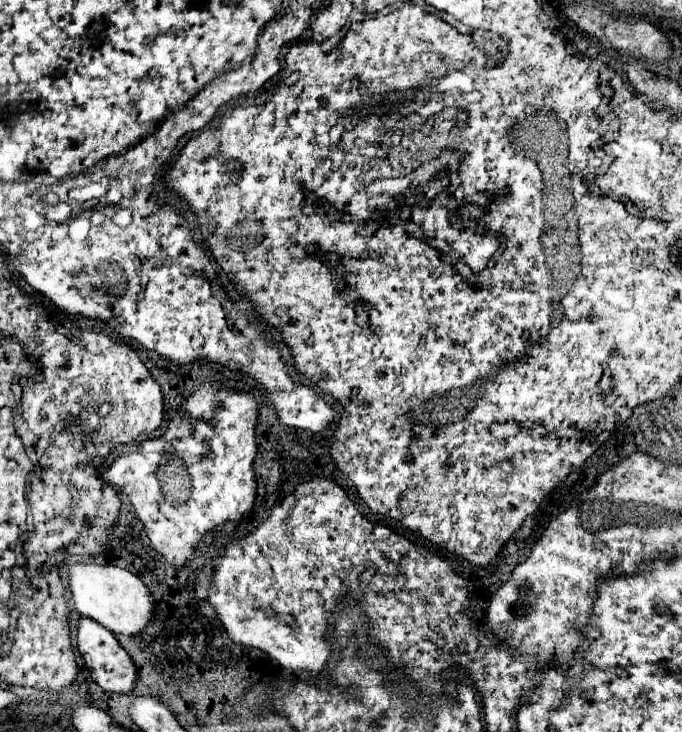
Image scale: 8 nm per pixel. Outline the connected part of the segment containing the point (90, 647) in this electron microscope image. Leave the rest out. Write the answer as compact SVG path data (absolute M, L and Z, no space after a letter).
M82 618L78 626L78 650L86 658L86 668L92 672L92 678L100 688L106 692L116 692L116 694L132 694L136 680L138 680L138 670L134 668L134 662L130 654L118 644L116 636L96 624L90 618Z

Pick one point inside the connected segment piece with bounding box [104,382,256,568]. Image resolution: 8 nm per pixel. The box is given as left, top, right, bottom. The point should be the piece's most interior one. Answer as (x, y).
(213, 441)

